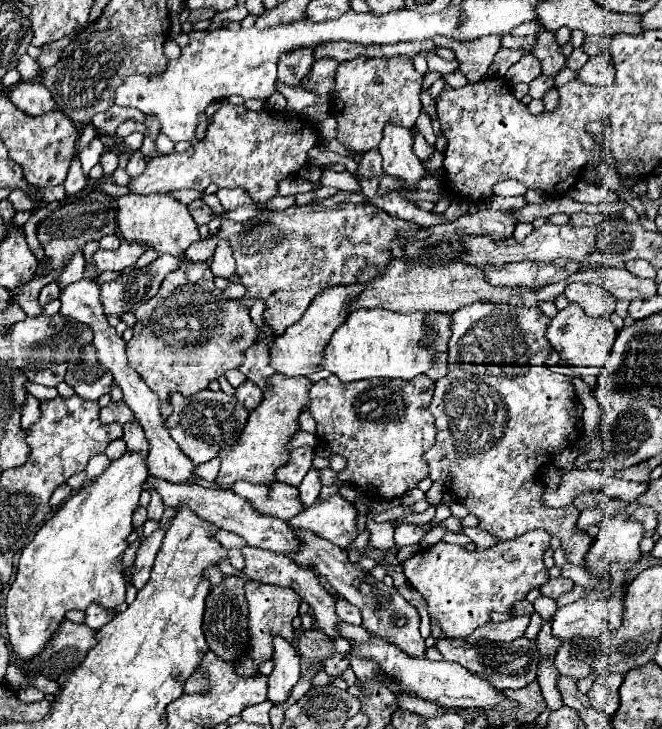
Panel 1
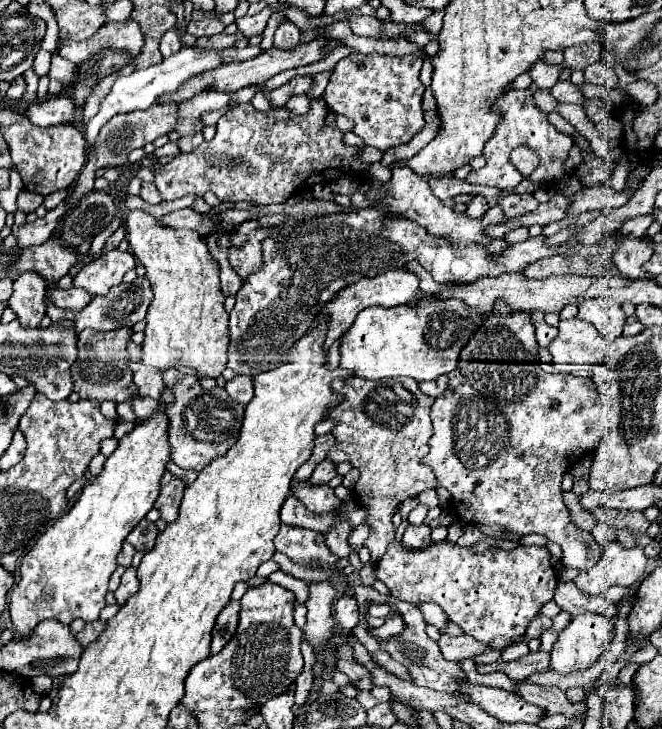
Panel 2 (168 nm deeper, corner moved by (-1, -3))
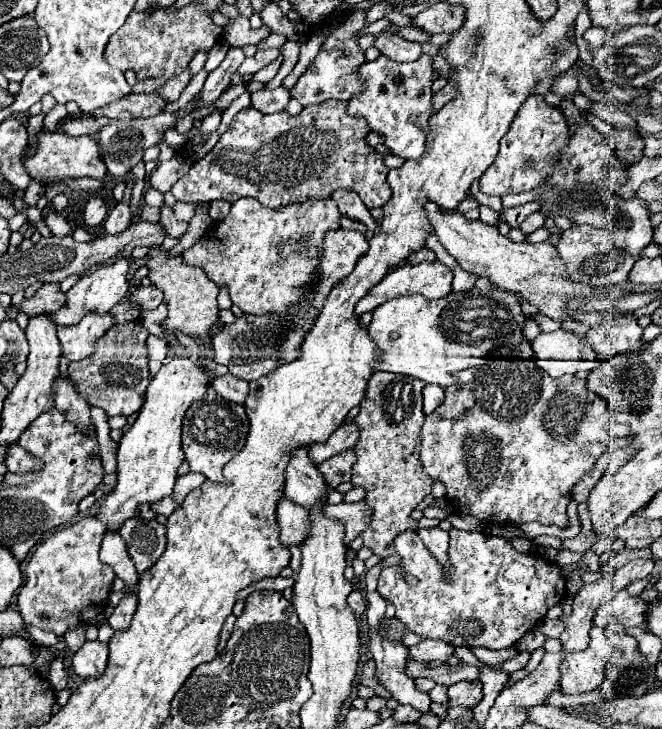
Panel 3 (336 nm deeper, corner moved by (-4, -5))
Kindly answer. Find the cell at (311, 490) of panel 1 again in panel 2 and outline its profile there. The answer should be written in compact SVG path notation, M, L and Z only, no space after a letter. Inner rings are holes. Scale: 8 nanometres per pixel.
M327 458L327 460L323 460L317 468L315 468L315 472L313 472L313 476L311 476L311 482L313 484L327 484L331 478L335 478L337 476L337 466Z

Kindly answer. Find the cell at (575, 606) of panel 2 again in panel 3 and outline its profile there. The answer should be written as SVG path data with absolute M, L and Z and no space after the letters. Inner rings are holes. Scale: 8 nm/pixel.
M622 590L616 594L614 600L604 602L596 608L594 624L596 626L608 626L610 622L618 620L624 628L628 628L628 626L642 628L644 610L646 610L646 602L642 602L638 596L636 598L628 596L628 592Z

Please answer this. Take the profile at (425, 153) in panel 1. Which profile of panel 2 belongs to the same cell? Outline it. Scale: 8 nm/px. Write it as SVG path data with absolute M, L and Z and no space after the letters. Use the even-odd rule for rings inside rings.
M445 176L445 178L439 178L439 180L429 180L429 186L431 186L433 194L439 200L455 198L459 194L480 194L487 200L490 200L497 197L500 193L498 188L471 185L467 180L457 180L455 176Z

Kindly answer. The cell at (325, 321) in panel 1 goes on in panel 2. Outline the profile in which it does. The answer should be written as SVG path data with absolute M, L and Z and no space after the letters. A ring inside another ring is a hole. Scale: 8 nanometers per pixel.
M395 268L395 270L387 270L379 276L373 276L373 278L361 278L357 284L351 284L347 286L345 290L341 290L337 294L337 298L333 298L331 302L327 302L323 306L323 310L319 312L319 318L317 322L321 322L325 316L331 318L329 322L329 330L327 330L327 340L325 340L325 350L337 340L341 338L347 328L351 328L351 324L355 322L355 316L369 308L369 306L375 306L375 304L381 304L381 306L401 306L401 304L407 304L407 302L413 302L415 298L419 296L419 278L417 274L413 274L411 270L407 268Z

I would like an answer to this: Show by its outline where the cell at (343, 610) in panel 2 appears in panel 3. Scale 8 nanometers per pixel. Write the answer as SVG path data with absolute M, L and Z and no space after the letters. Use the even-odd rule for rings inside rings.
M352 590L352 594L348 596L348 606L352 608L352 612L356 616L362 616L366 612L366 600L364 600L360 590Z

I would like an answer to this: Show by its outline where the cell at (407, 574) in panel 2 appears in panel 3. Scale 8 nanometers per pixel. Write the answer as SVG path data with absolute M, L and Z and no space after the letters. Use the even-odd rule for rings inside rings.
M452 528L448 546L450 570L444 570L444 564L420 544L418 534L406 530L394 540L400 564L386 566L380 572L378 592L396 606L396 616L414 634L444 640L452 646L502 650L514 646L566 596L566 580L554 562L520 554L500 536ZM406 576L414 576L416 584L408 584Z

